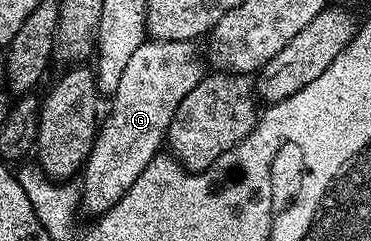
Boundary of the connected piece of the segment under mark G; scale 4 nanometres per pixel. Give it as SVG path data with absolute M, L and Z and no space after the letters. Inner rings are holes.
M146 39L144 44L131 54L123 74L119 74L119 86L111 94L113 105L109 108L109 117L104 117L97 133L97 140L93 143L91 154L85 159L85 167L80 173L79 204L82 209L90 212L90 217L102 216L143 174L143 170L162 151L169 135L171 118L175 118L175 110L179 110L179 102L195 90L195 86L206 75L207 68L203 63L203 56L197 53L198 45L191 40L154 40Z

